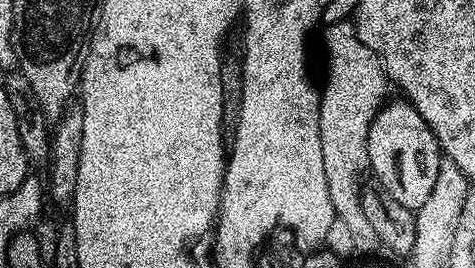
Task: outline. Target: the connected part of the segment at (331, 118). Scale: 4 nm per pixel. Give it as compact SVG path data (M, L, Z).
M340 20L334 24L325 24L325 84L320 85L321 105L319 106L319 138L323 142L323 170L327 174L327 194L331 194L331 206L336 220L343 222L351 233L351 242L354 249L360 252L373 252L381 248L379 238L375 234L371 222L361 205L361 189L363 179L361 175L369 168L369 151L367 150L367 138L371 130L371 122L377 116L377 111L385 107L391 81L385 75L385 68L381 59L355 34L352 23L349 20Z

